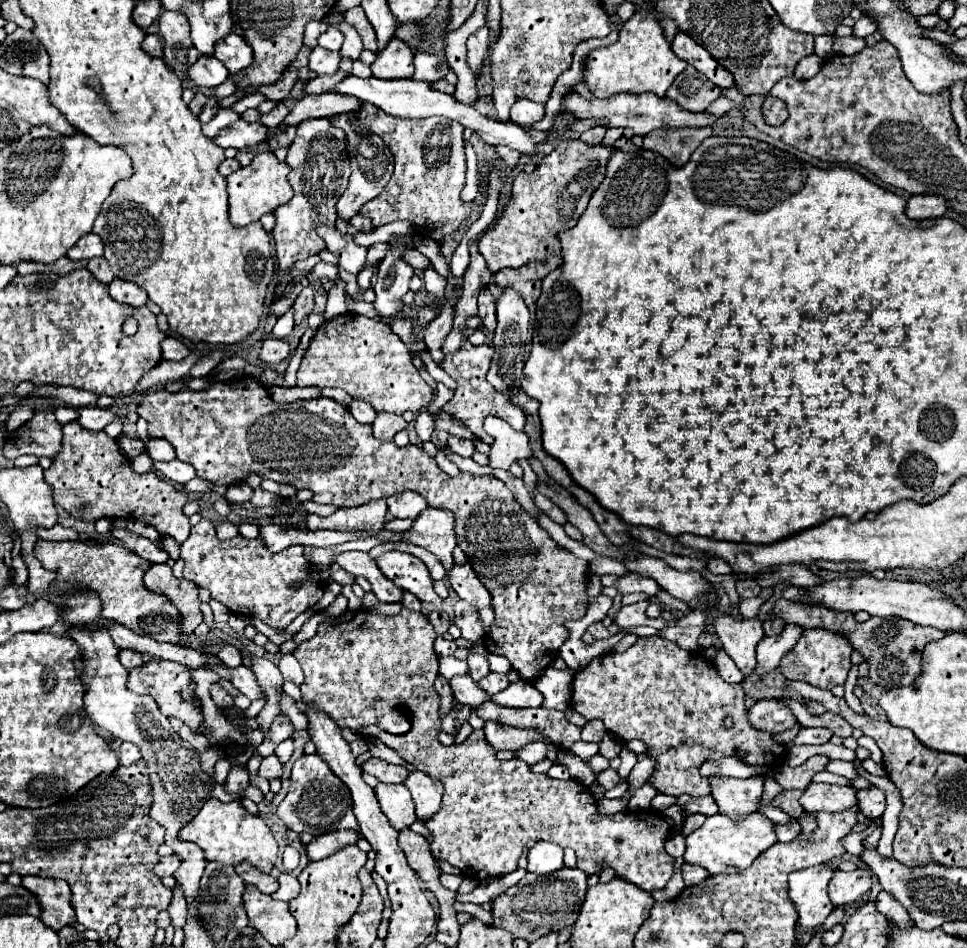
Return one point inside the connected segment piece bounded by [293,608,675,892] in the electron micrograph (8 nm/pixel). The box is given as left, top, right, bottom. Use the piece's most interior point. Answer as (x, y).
(491, 807)

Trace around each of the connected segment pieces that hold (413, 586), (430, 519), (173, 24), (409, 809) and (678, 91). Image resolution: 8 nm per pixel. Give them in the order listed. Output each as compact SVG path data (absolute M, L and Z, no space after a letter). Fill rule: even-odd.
M391 550L377 558L377 566L399 588L413 592L421 602L431 604L431 608L441 608L443 598L435 594L433 578L419 558L399 550Z
M429 506L415 518L411 530L405 534L405 540L433 552L449 570L453 566L451 552L457 546L455 518L443 508Z
M165 10L159 18L159 34L165 42L165 64L177 74L185 74L187 68L199 58L199 50L191 44L189 36L191 26L187 24L187 16L181 12Z
M377 784L375 796L395 830L407 828L417 820L415 802L403 784Z
M687 66L667 90L667 98L677 102L683 110L705 112L707 106L721 96L721 88L711 84L697 68Z

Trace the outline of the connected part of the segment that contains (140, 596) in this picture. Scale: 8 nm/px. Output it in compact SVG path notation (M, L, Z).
M37 540L35 556L43 568L47 570L57 568L57 584L97 590L103 600L103 616L107 620L115 620L127 626L129 630L141 636L149 636L157 642L179 644L179 638L183 638L179 610L175 608L175 604L171 604L167 596L159 596L159 592L151 592L143 584L143 572L147 572L151 562L143 560L125 546L119 546L113 540L97 540L97 542Z

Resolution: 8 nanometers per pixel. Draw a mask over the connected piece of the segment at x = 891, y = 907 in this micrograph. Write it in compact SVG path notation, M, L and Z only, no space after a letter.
M879 892L875 904L877 904L877 910L881 910L881 912L887 914L893 922L897 922L897 928L907 930L907 928L913 928L913 926L915 926L915 922L909 918L907 910L905 910L897 900L893 900L893 896L889 896L887 892Z

